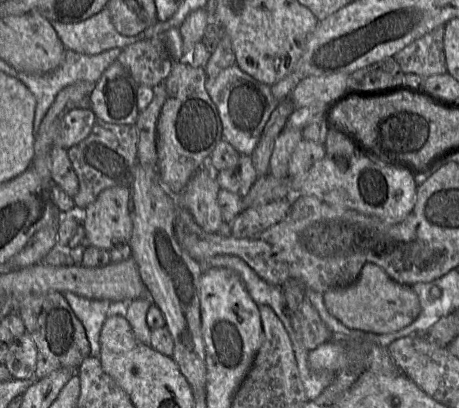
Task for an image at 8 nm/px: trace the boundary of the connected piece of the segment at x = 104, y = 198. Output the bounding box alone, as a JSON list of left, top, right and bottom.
[83,185,133,250]

